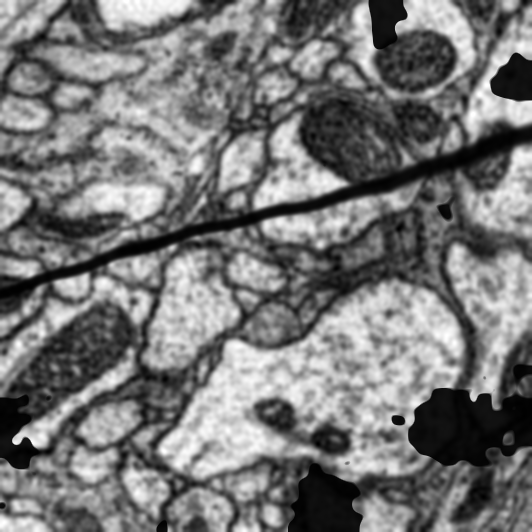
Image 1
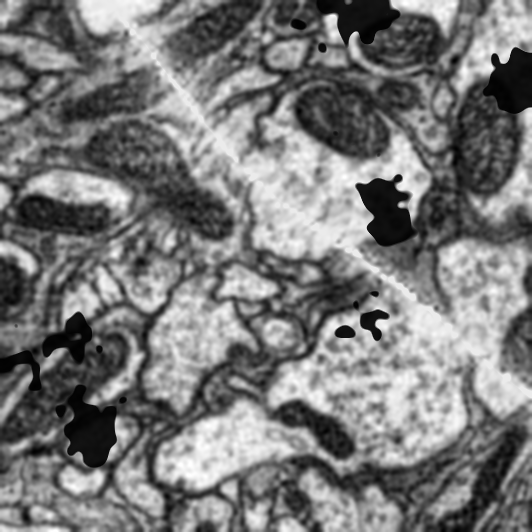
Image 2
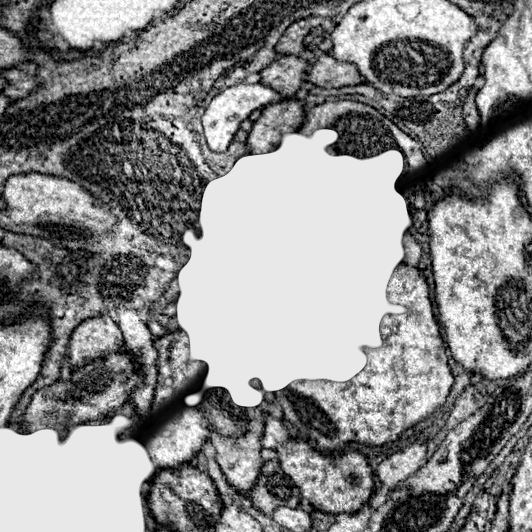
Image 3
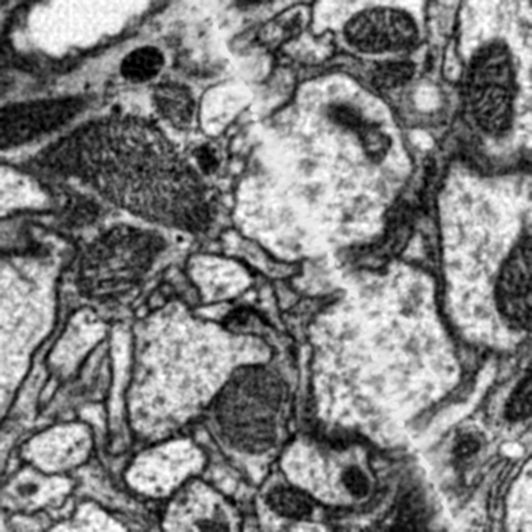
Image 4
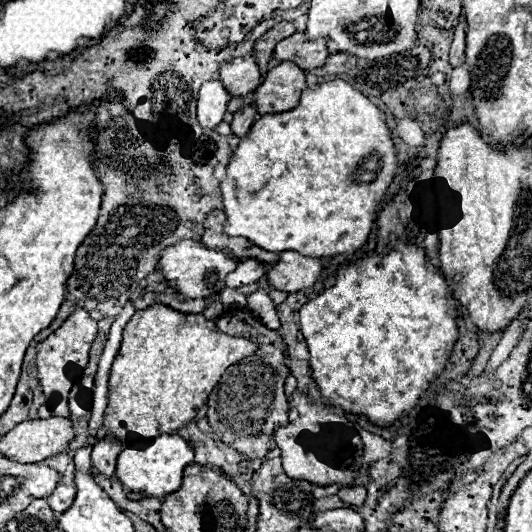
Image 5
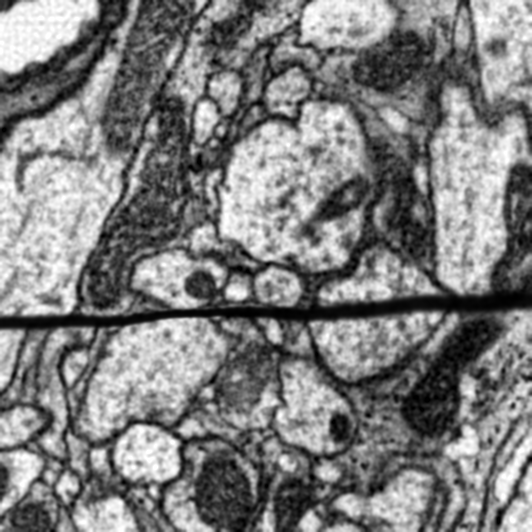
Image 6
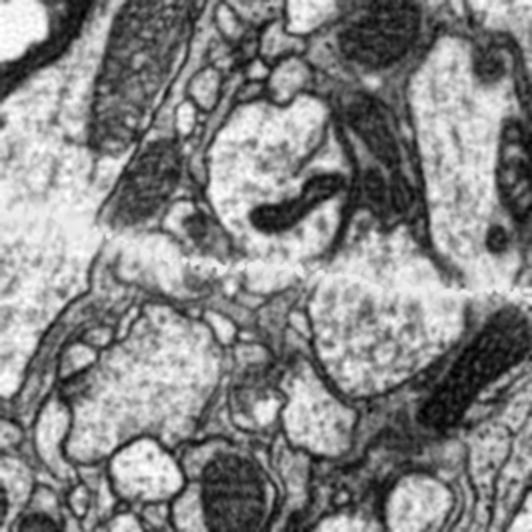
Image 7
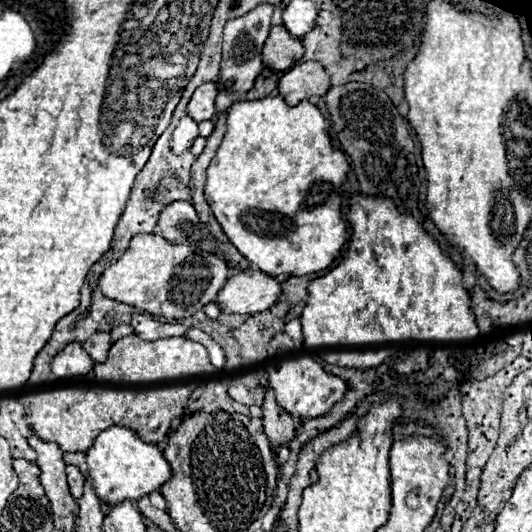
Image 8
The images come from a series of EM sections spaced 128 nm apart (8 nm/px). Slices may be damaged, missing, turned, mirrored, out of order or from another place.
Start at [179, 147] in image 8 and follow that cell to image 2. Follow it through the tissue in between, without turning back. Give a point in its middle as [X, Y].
[255, 77]

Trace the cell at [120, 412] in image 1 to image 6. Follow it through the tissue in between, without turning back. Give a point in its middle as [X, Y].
[13, 430]

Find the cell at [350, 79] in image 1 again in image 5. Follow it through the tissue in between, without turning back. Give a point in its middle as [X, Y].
[309, 54]

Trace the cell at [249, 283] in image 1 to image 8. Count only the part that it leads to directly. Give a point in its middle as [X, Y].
[170, 282]

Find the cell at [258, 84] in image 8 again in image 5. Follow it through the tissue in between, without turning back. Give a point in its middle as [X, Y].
[241, 127]

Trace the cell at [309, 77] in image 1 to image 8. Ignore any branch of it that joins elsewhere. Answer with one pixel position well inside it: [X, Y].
[202, 108]

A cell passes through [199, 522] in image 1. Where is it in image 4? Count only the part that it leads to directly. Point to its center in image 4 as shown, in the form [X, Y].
[197, 520]

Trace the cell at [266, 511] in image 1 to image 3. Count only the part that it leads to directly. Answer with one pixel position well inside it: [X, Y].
[297, 520]

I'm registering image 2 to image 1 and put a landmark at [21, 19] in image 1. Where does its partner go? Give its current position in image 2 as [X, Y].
[24, 17]

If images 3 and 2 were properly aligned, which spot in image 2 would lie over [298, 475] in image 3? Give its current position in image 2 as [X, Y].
[308, 486]

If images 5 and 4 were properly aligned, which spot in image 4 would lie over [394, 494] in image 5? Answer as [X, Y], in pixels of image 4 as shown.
[397, 500]

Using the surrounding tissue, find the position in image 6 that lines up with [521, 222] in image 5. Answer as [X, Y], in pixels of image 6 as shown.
[523, 241]

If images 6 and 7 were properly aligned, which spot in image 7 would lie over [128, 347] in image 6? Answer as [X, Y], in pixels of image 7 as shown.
[135, 360]

